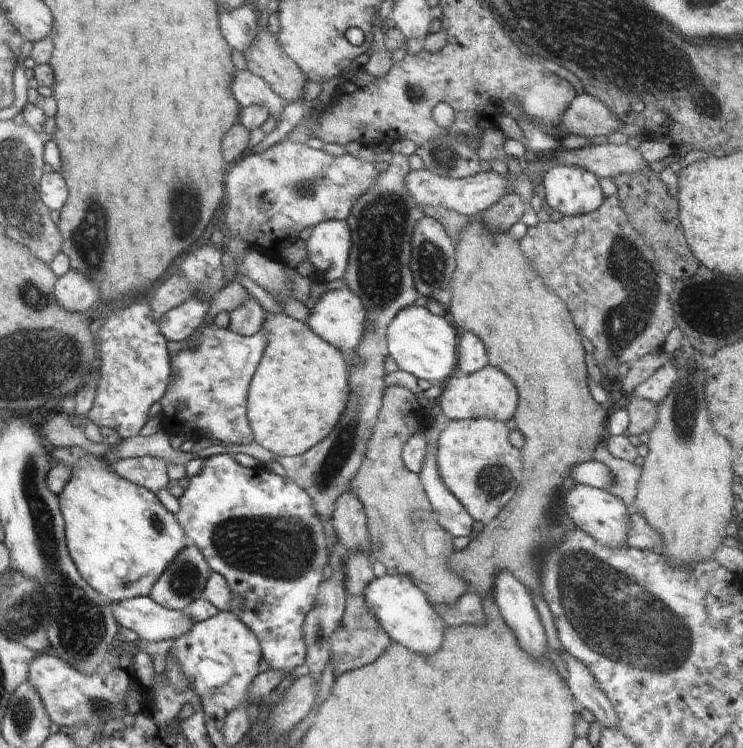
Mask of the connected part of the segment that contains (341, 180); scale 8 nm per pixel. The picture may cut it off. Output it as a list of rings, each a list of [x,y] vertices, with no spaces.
[[[278,142],[262,152],[246,156],[236,164],[225,180],[225,193],[228,199],[226,207],[228,236],[244,242],[248,250],[256,250],[272,259],[280,259],[293,243],[316,224],[327,220],[346,220],[356,204],[356,200],[374,186],[376,178],[380,178],[381,170],[375,164],[344,154],[330,156],[324,150],[316,150],[304,143]]]

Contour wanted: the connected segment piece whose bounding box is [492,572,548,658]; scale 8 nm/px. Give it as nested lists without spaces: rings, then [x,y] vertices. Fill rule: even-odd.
[[[500,572],[496,576],[496,580],[494,580],[492,596],[502,619],[516,636],[518,646],[524,652],[528,652],[532,658],[544,658],[544,656],[548,655],[547,636],[531,594],[526,588],[510,572]]]

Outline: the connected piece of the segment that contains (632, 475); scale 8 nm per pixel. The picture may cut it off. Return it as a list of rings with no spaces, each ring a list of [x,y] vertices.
[[[604,440],[596,444],[596,450],[594,450],[594,456],[592,458],[594,458],[594,461],[606,464],[610,468],[610,472],[612,472],[614,482],[612,482],[612,486],[608,488],[607,492],[614,494],[616,498],[620,498],[626,506],[633,508],[641,468],[632,462],[614,458],[607,450]]]

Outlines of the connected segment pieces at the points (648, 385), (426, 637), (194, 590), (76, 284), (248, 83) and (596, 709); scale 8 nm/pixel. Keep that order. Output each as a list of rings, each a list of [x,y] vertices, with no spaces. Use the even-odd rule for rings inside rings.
[[[670,361],[658,368],[648,380],[638,384],[632,394],[637,398],[645,399],[658,405],[666,398],[674,382],[678,380],[678,376],[675,363]]]
[[[400,575],[376,577],[366,588],[366,600],[368,608],[376,614],[380,627],[393,642],[420,654],[432,654],[440,650],[440,644],[444,642],[446,622],[436,614],[427,594],[419,590],[410,578]]]
[[[186,537],[185,542],[184,550],[176,554],[176,558],[148,592],[152,602],[180,611],[187,611],[192,602],[202,598],[212,572],[200,550]]]
[[[66,272],[56,282],[56,302],[68,312],[84,314],[88,308],[100,303],[100,288],[80,272]]]
[[[237,70],[232,78],[232,95],[236,98],[240,108],[264,106],[268,116],[282,122],[282,115],[287,103],[275,94],[270,86],[250,72],[250,70]]]
[[[567,651],[560,653],[566,664],[566,685],[581,708],[590,711],[601,728],[619,728],[619,721],[610,700],[599,688],[590,670]]]

